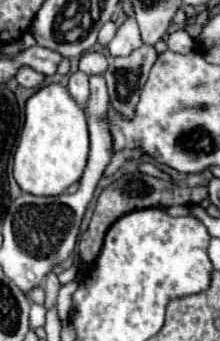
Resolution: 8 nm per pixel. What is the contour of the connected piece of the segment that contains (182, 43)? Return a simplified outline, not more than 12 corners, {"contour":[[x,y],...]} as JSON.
{"contour":[[185,29],[173,31],[167,45],[173,53],[191,53],[195,41]]}

